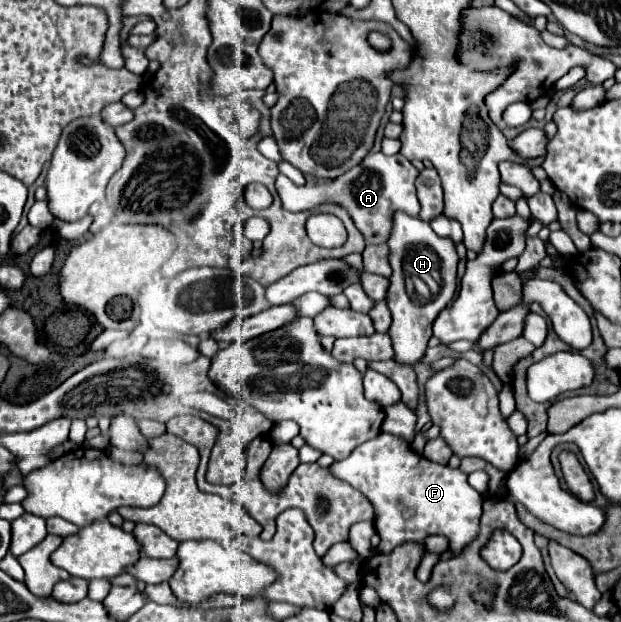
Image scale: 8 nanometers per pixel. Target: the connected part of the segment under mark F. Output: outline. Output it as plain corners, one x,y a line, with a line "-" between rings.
380,433
376,439
358,445
350,453
350,457
334,461
330,465
330,473
350,483
354,489
366,495
368,501
374,503
374,527
380,535
380,545
378,545
380,553
390,553
402,543
418,543
426,547
424,543
430,535
444,535
448,539
448,551
452,551
454,557
460,557
464,547
478,537
480,517
482,517
482,497
468,485
468,477
460,469
452,469
448,465
424,459
410,447
406,439
398,435

